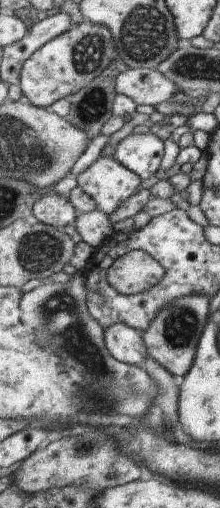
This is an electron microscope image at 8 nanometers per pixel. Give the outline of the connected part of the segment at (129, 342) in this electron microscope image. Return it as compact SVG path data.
M114 323L103 330L103 342L108 353L116 361L126 365L142 366L146 359L146 348L142 338L134 329L123 323Z

